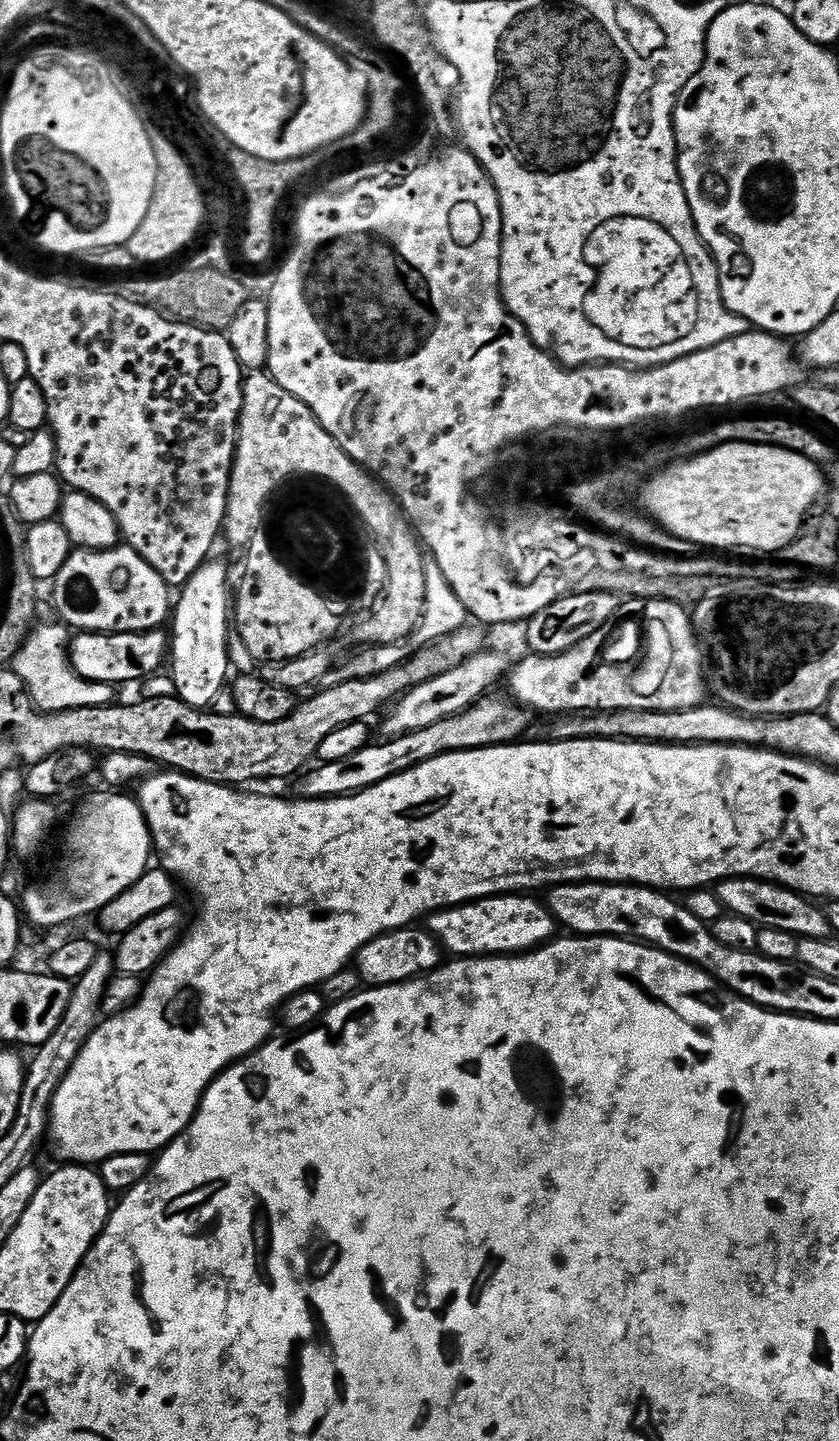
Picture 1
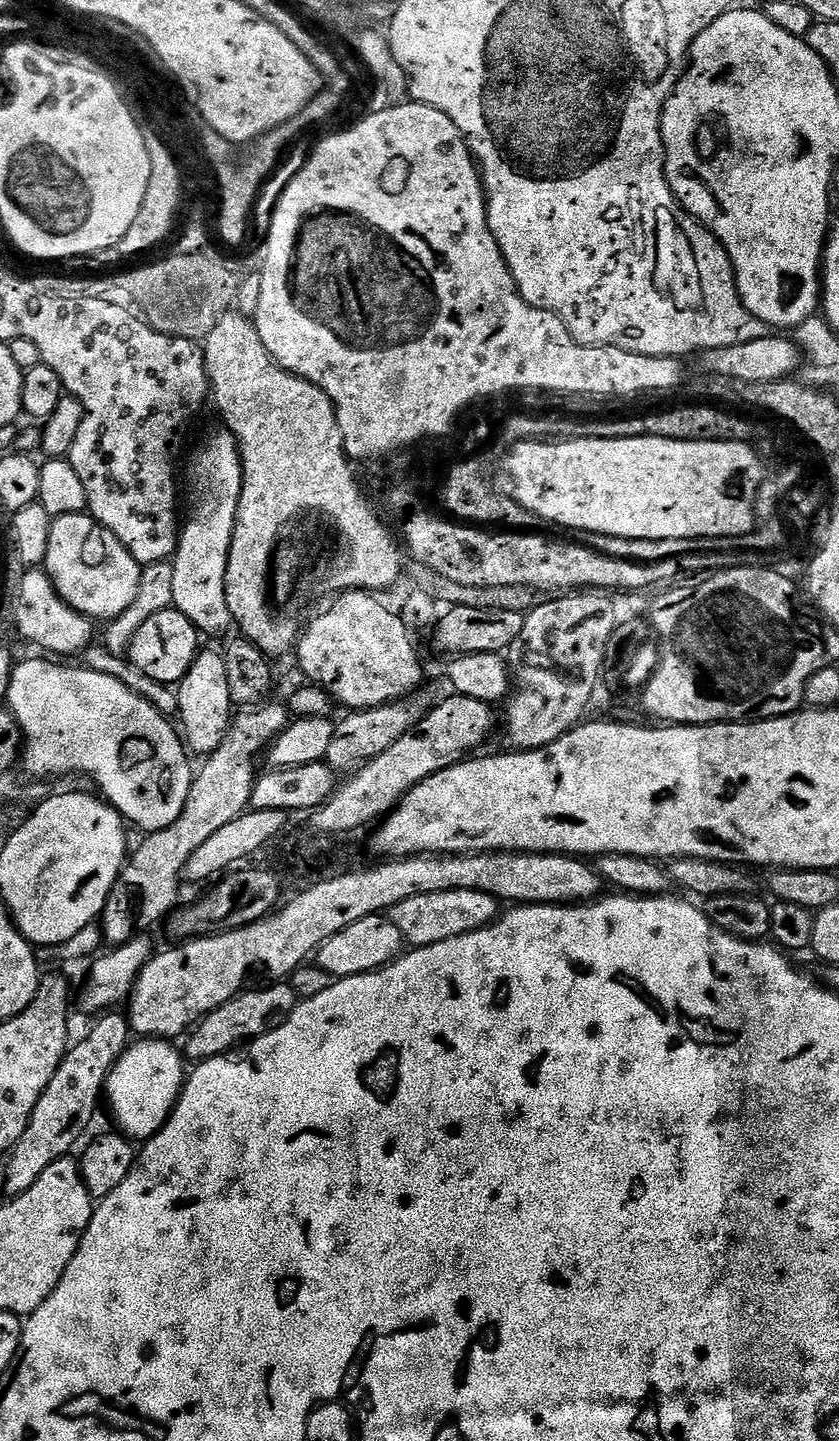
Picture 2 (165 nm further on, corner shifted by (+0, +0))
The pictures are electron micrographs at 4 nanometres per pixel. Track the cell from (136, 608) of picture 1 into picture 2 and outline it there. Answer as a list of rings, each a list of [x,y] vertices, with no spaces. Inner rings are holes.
[[[87,511],[57,516],[48,525],[43,571],[52,579],[56,593],[73,609],[93,622],[117,620],[138,598],[142,565],[128,553],[128,547],[108,528],[102,528]]]

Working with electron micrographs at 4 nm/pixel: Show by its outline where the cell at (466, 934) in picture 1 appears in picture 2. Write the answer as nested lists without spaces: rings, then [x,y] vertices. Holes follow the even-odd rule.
[[[454,890],[406,898],[390,910],[390,919],[393,929],[399,932],[400,939],[405,945],[421,948],[434,942],[446,942],[446,938],[458,938],[467,932],[488,927],[497,919],[496,908],[498,901],[490,894],[482,894],[478,890]]]

